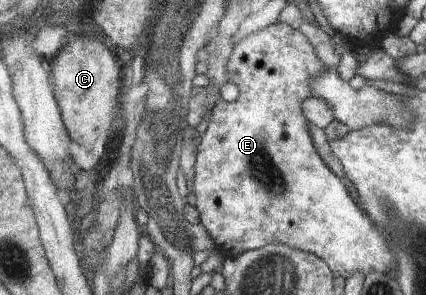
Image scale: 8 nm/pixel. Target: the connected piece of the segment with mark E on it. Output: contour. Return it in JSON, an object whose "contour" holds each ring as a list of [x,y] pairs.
{"contour":[[[275,23],[239,40],[232,48],[227,60],[227,81],[239,88],[239,96],[234,102],[219,97],[211,109],[209,125],[198,145],[191,191],[191,202],[215,243],[214,250],[233,259],[252,249],[280,243],[314,253],[330,266],[335,277],[346,279],[353,272],[393,274],[395,254],[387,238],[355,200],[351,187],[333,174],[323,160],[319,162],[309,136],[302,103],[313,95],[309,82],[327,72],[309,40],[299,30]]]}

